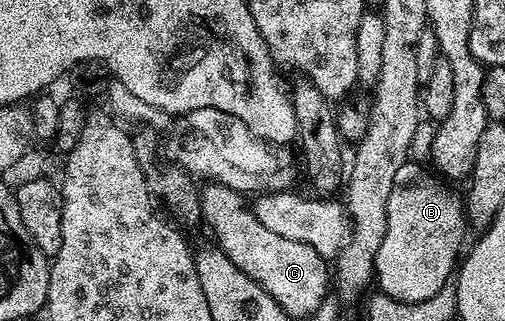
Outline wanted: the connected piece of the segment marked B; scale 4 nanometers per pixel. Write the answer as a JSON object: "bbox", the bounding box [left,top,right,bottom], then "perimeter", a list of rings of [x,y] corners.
{"bbox":[373,162,467,303],"perimeter":[[[406,162],[395,174],[397,185],[391,190],[391,198],[387,202],[387,234],[383,238],[383,246],[379,246],[373,267],[379,292],[401,303],[423,302],[450,283],[463,252],[461,243],[465,240],[465,228],[467,229],[462,197],[457,197],[449,189],[452,187],[438,179],[432,171],[424,172],[419,165],[413,163]]]}

